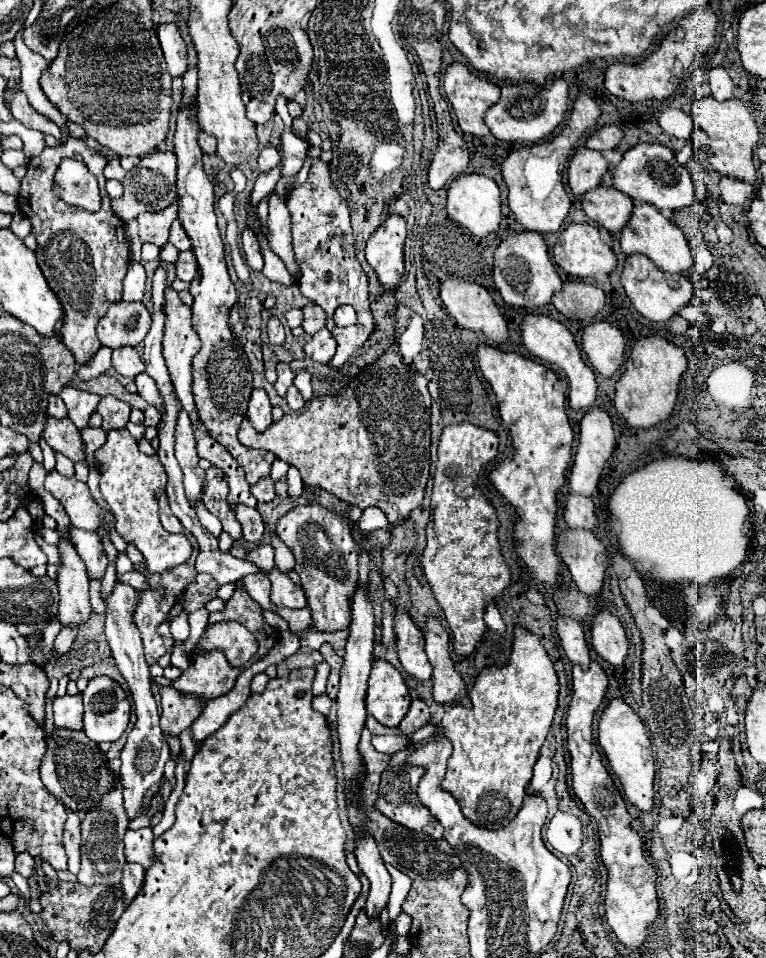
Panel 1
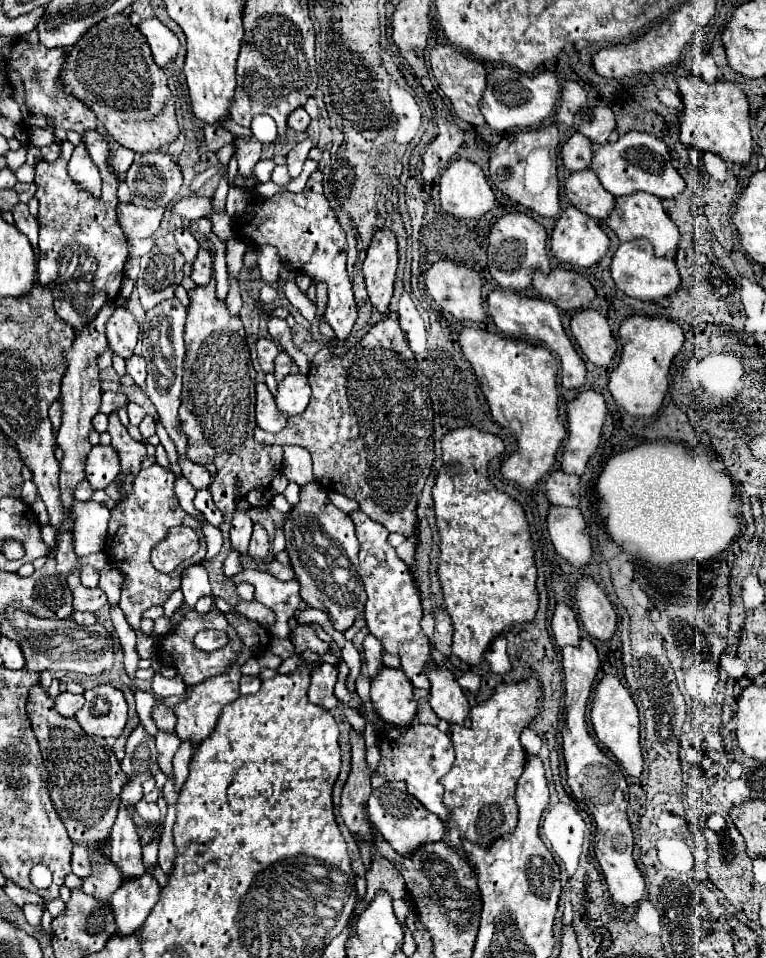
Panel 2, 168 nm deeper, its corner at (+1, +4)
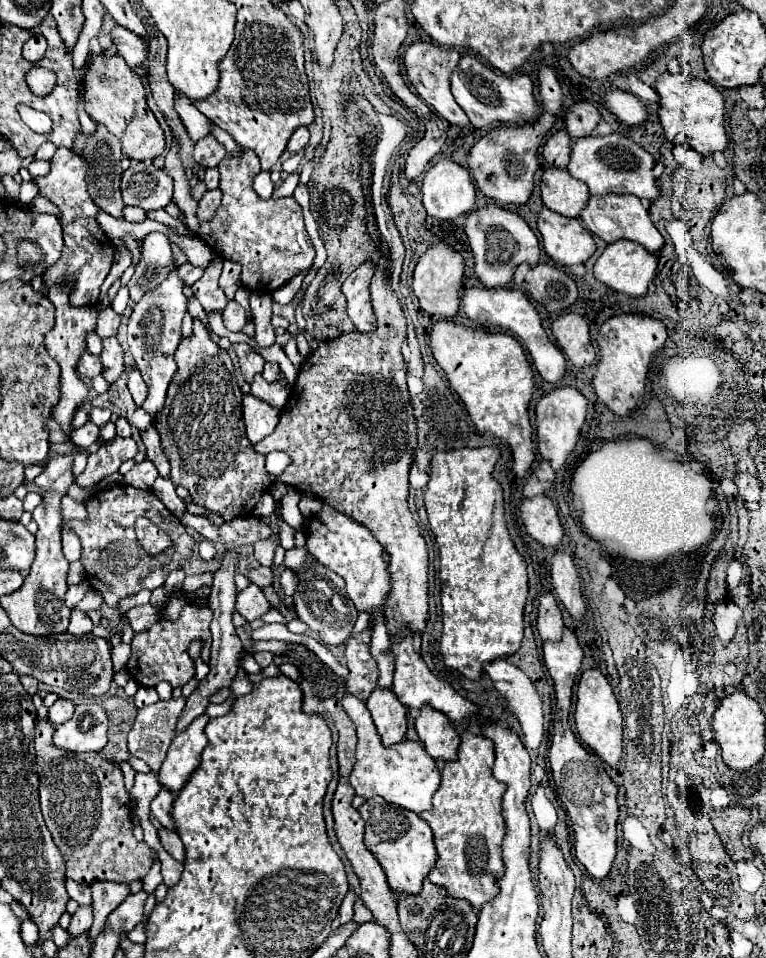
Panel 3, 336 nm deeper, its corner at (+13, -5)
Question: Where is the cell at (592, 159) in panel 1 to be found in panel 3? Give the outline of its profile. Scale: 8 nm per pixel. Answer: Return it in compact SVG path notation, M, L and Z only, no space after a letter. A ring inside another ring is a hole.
M565 130L551 136L543 148L543 158L553 168L567 168L567 160L571 158L571 138Z

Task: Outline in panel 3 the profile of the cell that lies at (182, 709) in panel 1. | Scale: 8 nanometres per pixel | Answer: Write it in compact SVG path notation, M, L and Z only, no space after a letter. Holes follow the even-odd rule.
M161 786L159 796L155 796L155 800L151 800L151 812L153 812L153 816L155 816L163 826L167 826L167 828L171 828L171 830L175 828L175 826L173 826L173 820L171 820L171 816L169 816L173 798L175 798L175 794L173 794L171 790L167 790L167 788Z

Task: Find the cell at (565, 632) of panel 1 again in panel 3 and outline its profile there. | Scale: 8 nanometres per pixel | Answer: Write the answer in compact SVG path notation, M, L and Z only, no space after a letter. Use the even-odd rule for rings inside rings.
M545 592L541 596L539 608L537 608L537 630L539 630L541 640L559 642L563 636L563 628L565 628L565 624L563 624L561 610L559 610L555 598L549 592Z

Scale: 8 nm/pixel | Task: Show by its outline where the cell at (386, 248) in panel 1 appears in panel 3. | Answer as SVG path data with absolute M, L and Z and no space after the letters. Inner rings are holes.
M359 266L343 282L343 294L347 298L347 314L359 332L371 332L377 328L375 314L371 308L369 286L375 274L375 266Z

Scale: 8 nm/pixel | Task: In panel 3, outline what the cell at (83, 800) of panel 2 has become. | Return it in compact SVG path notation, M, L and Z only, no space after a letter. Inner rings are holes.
M37 720L33 742L39 766L41 812L65 858L67 878L83 884L97 880L117 880L127 884L143 880L157 854L133 836L131 802L123 786L121 768L105 760L99 752L75 754L55 748L53 732L55 726L49 720Z

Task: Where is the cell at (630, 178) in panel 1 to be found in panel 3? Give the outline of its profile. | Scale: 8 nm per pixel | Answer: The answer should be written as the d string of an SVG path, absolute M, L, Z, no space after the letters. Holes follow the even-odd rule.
M609 134L609 136L587 136L575 140L567 170L571 172L573 178L585 182L593 196L633 194L641 200L653 202L661 196L653 174L653 166L655 166L653 156L647 150L643 150L637 142L619 134Z

